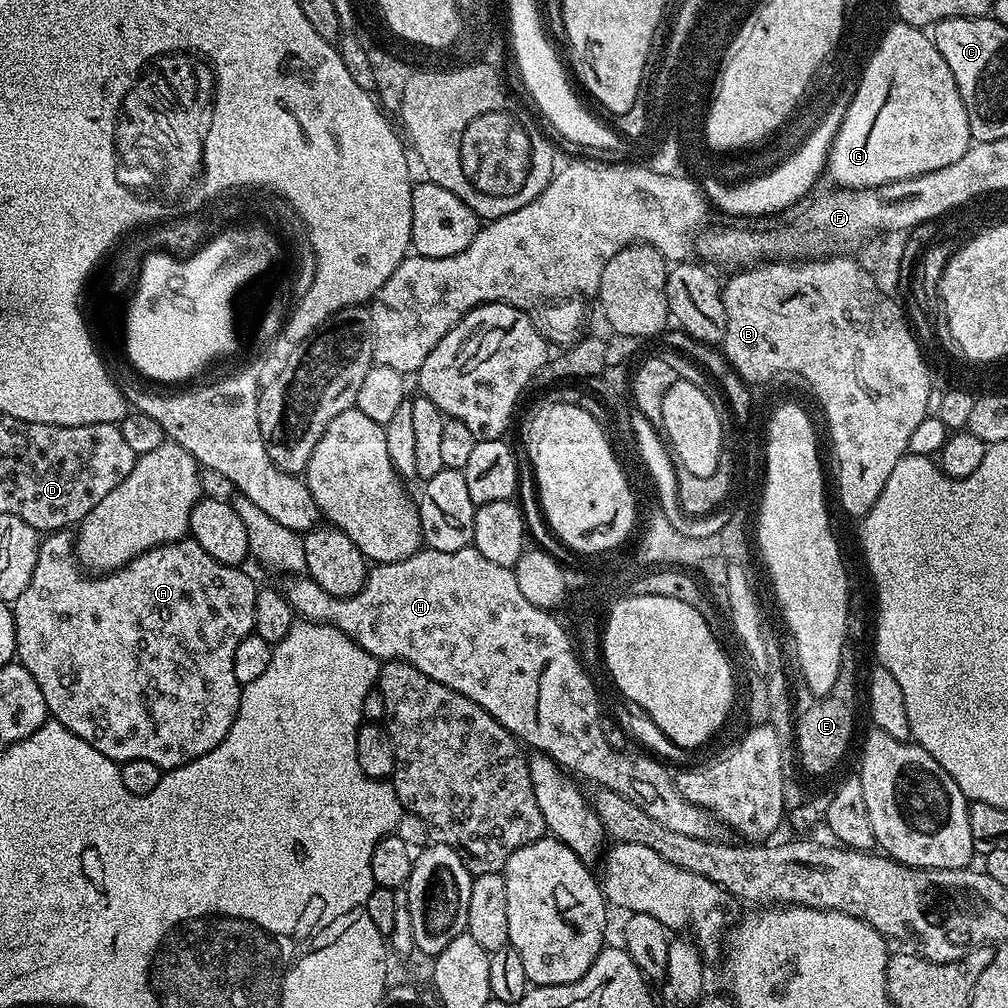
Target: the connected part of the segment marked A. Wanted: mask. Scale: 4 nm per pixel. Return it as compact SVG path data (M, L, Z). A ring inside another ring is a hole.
M61 530L45 535L40 541L38 562L34 562L30 586L26 586L26 590L22 590L22 594L18 594L11 605L16 627L15 659L26 670L30 670L34 682L38 682L38 690L42 690L42 698L46 698L49 717L66 726L66 730L78 734L78 738L90 742L90 746L106 754L106 758L117 762L145 760L154 762L154 766L161 770L181 768L202 758L202 754L210 754L214 746L221 744L240 709L242 686L238 678L234 678L234 650L238 650L238 642L242 642L242 638L253 635L254 602L258 591L258 584L244 570L243 567L223 564L210 558L210 554L206 554L206 550L202 550L196 540L185 538L152 548L117 572L85 574L76 559L71 531Z

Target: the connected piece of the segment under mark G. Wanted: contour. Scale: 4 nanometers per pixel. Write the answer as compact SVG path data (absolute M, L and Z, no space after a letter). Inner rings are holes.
M889 23L885 27L883 33L887 39L884 40L883 48L880 48L880 52L876 53L872 65L861 71L860 81L857 84L859 96L857 96L852 106L846 110L845 118L838 127L837 136L829 148L826 176L833 180L833 185L836 188L881 188L882 185L890 182L909 180L927 172L942 170L944 166L950 166L952 162L958 162L958 158L962 158L962 154L966 154L966 150L973 143L970 134L970 122L966 118L966 106L962 102L962 94L958 94L958 82L954 82L954 74L950 74L950 66L946 66L946 58L942 58L942 54L938 54L936 45L933 44L931 35L927 31L916 28L913 24L895 23Z

